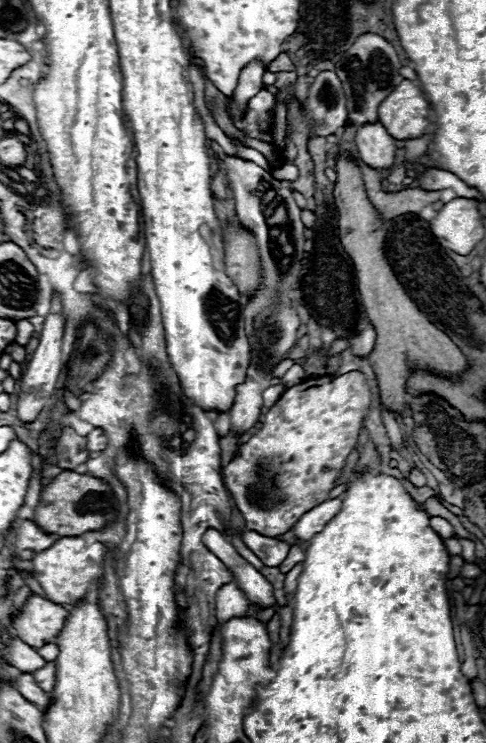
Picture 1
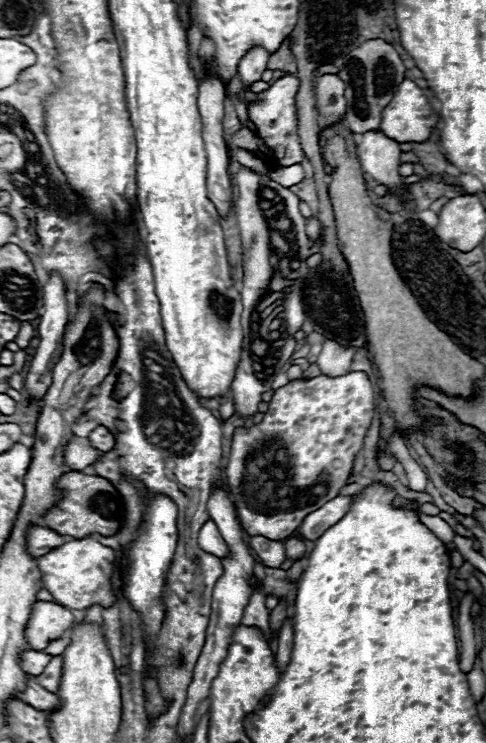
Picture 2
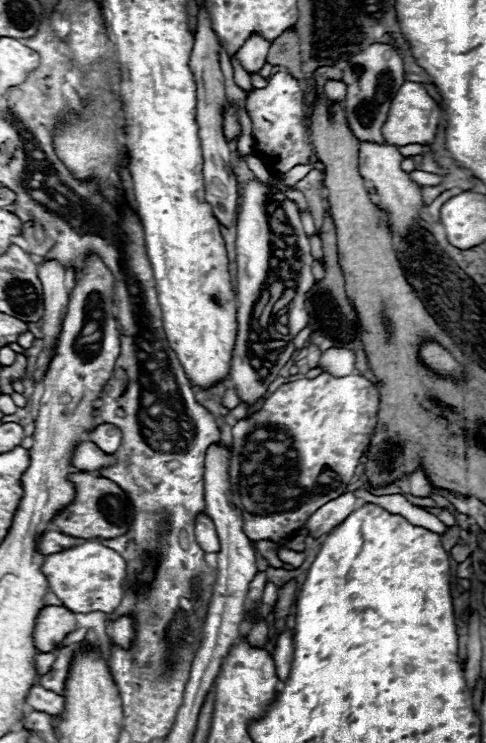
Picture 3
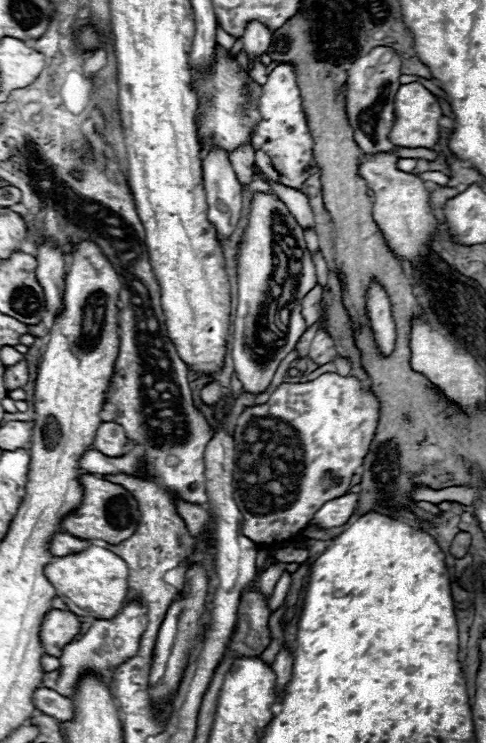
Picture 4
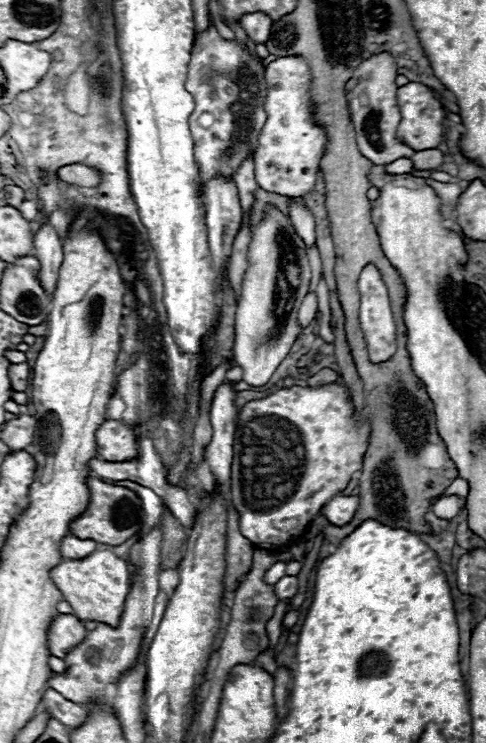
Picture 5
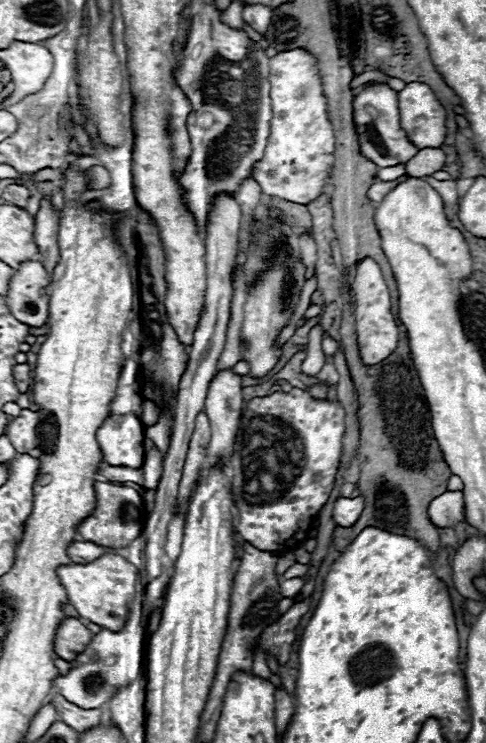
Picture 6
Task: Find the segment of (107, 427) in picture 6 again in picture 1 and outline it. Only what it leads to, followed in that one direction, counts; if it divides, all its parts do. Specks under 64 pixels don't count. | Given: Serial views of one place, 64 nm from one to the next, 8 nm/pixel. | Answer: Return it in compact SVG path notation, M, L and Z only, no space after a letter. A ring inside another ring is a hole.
M94 428L94 430L86 436L86 450L88 450L90 454L102 452L102 450L106 448L106 444L108 444L108 438L106 438L106 434L104 434L100 428Z

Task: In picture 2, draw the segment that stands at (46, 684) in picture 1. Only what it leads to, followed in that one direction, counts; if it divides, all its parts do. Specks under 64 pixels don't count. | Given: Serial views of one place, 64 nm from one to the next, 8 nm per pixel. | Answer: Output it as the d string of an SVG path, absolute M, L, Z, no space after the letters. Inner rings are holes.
M54 656L50 664L44 668L44 672L40 676L35 676L34 680L48 692L56 692L60 684L60 674L62 674L62 656Z

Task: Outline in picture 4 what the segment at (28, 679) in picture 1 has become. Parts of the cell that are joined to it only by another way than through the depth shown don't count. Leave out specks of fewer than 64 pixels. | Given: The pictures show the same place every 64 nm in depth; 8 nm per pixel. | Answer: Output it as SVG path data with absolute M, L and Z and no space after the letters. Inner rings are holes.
M38 688L34 692L34 708L48 714L48 716L54 716L60 722L66 722L74 716L74 708L72 708L70 698L64 698L50 688Z

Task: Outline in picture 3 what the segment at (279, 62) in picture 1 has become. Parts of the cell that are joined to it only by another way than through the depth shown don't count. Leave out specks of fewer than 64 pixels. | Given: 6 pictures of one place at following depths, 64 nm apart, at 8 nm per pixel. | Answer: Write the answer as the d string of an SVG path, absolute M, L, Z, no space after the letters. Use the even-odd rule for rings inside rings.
M294 28L286 30L282 36L278 36L278 40L274 40L274 44L270 46L270 52L268 52L268 58L266 60L272 66L286 68L294 78L302 80L300 52L298 52L298 36L296 36Z

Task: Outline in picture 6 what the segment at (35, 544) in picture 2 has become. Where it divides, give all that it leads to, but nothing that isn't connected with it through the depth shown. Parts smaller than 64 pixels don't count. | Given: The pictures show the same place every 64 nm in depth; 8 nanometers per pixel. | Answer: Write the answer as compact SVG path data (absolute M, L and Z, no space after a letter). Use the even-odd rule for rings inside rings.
M74 540L68 544L68 556L72 562L78 562L78 564L86 564L90 560L96 560L98 556L102 556L102 552L106 552L106 548L94 544L94 542Z

